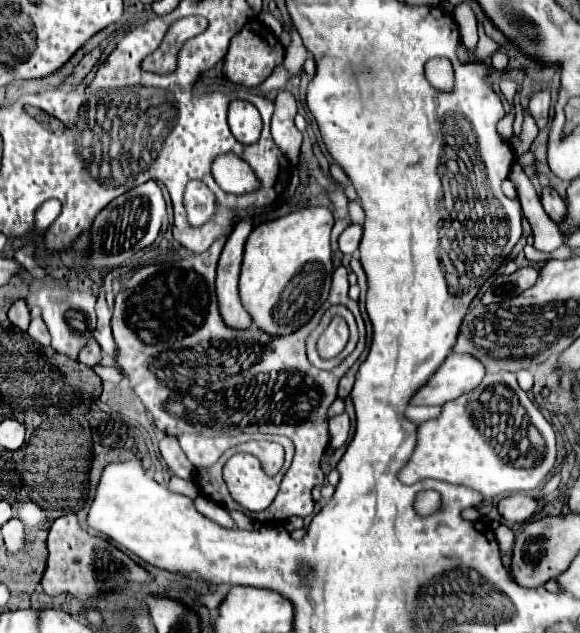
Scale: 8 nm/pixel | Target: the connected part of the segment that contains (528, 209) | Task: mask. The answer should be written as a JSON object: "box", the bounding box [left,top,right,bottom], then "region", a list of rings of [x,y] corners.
{"box":[510,162,564,252],"region":[[[514,162],[516,166],[512,166],[510,170],[510,180],[516,184],[518,194],[520,194],[520,204],[524,210],[524,216],[528,218],[530,226],[532,226],[532,234],[534,234],[534,248],[538,248],[540,252],[554,252],[556,248],[562,246],[564,242],[564,234],[562,230],[548,218],[548,214],[544,212],[544,208],[540,206],[540,196],[536,194],[532,182],[528,180],[528,176],[524,174],[522,166],[518,162]]]}

